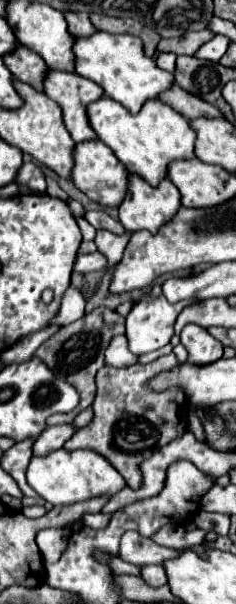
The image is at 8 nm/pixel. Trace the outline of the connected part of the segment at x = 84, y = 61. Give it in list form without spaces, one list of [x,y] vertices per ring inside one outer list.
[[[95,33],[89,39],[75,37],[73,43],[75,55],[75,73],[95,81],[107,97],[119,101],[131,113],[137,113],[139,107],[149,101],[157,99],[159,93],[173,85],[173,75],[159,69],[153,57],[143,53],[143,41],[133,35],[111,35],[111,33]]]

